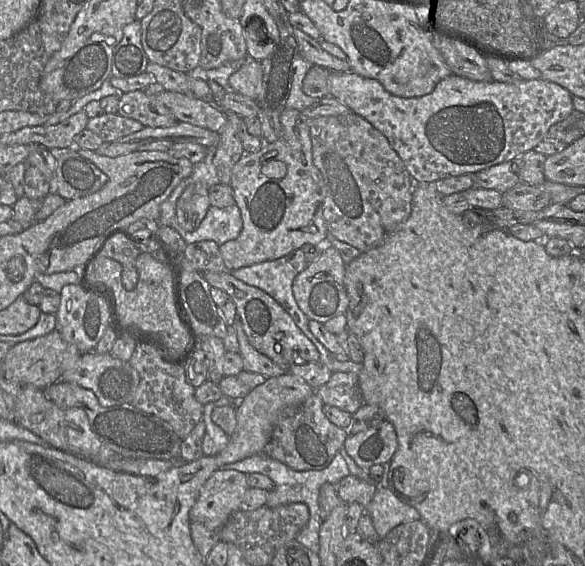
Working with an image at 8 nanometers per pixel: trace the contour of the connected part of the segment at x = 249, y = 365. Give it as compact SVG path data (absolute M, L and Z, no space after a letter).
M236 313L236 320L234 321L233 326L237 333L237 339L238 339L238 343L239 343L239 352L238 353L241 355L241 357L243 359L243 370L244 371L258 373L258 374L266 376L267 378L279 376L279 375L282 375L287 372L285 369L283 369L279 365L275 364L270 358L268 358L267 356L258 352L250 344L250 342L248 341L248 338L246 336L246 333L243 329L242 323L237 318L237 313Z

